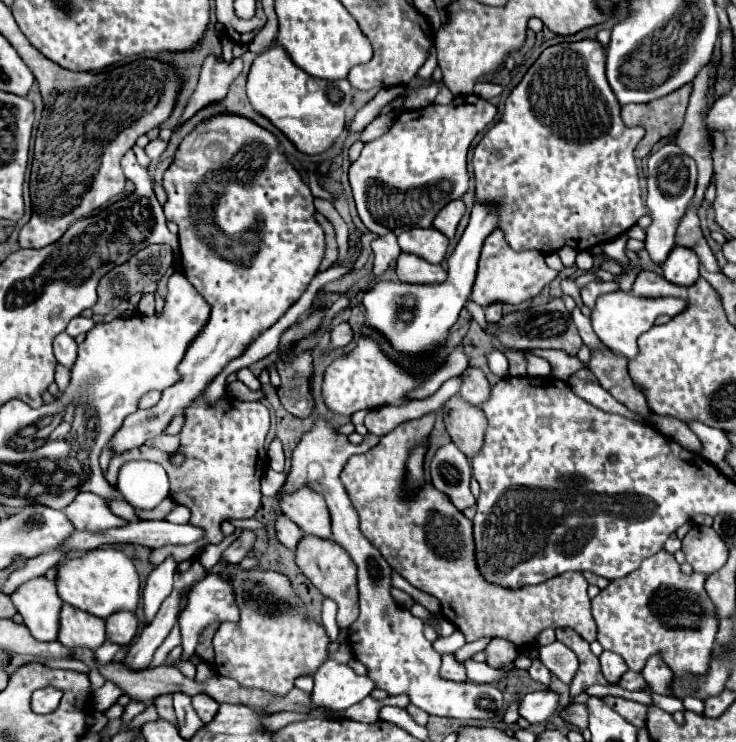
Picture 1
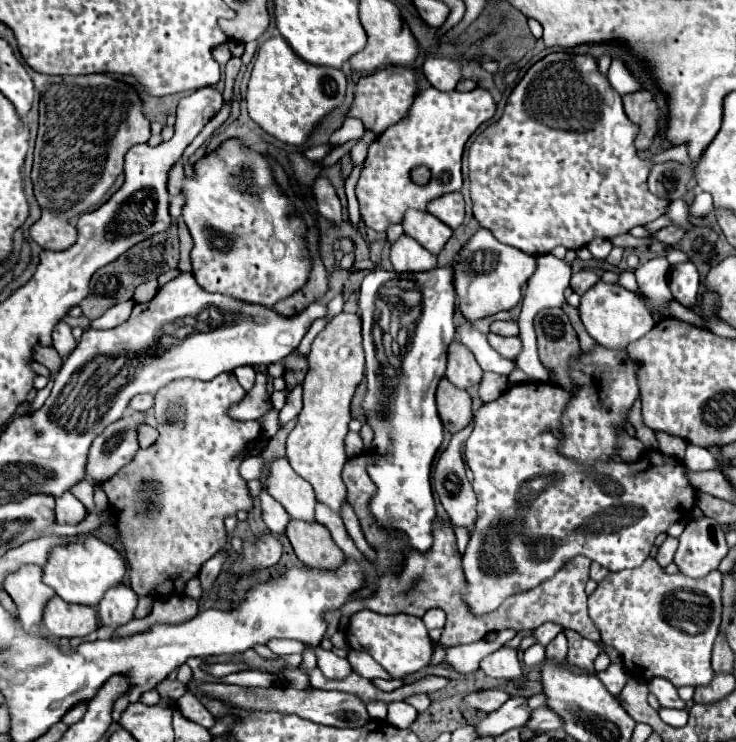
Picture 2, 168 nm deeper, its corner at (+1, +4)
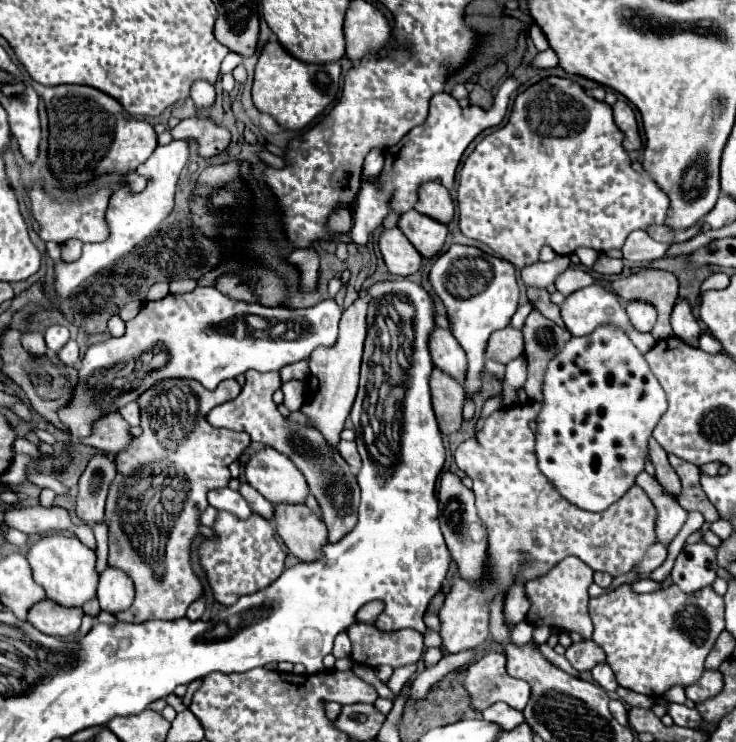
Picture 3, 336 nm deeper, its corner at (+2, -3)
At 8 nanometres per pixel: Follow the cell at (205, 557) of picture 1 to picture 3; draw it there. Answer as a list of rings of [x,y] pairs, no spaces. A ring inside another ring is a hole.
[[[228,486],[226,488],[216,488],[216,490],[210,490],[208,492],[208,502],[210,506],[214,506],[216,510],[224,510],[224,512],[230,512],[234,514],[236,518],[250,518],[252,510],[248,506],[248,502],[242,498],[240,492],[236,490],[230,490]]]

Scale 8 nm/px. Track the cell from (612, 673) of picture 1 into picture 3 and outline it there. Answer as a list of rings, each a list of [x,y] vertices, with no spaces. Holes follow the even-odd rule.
[[[610,700],[610,712],[620,724],[624,724],[624,726],[628,724],[626,722],[626,704],[622,700]]]

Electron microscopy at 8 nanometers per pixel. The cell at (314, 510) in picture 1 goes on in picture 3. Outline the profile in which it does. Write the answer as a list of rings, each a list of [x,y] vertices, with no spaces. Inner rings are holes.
[[[266,448],[250,456],[244,466],[246,482],[256,488],[274,506],[282,502],[304,504],[310,496],[310,488],[300,470],[286,458],[286,454]]]

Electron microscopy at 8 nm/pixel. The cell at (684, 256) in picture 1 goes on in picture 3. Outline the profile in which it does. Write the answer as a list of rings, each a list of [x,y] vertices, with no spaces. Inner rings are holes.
[[[678,298],[670,316],[672,330],[678,338],[688,342],[690,346],[698,346],[698,336],[700,336],[700,326],[692,314],[692,306],[686,298]]]

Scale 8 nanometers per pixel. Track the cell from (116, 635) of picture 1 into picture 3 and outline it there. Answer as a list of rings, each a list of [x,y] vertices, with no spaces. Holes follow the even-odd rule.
[[[108,566],[100,576],[98,600],[100,600],[100,608],[110,614],[128,610],[134,602],[132,580],[122,570]]]

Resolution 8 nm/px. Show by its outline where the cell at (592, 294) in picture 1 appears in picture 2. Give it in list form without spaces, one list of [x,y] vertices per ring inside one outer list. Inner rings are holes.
[[[579,271],[579,273],[573,273],[571,277],[571,289],[577,293],[577,295],[583,295],[589,287],[593,287],[595,283],[599,281],[599,277],[593,273],[593,271]]]

